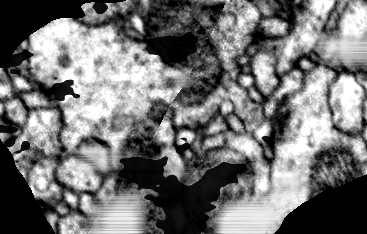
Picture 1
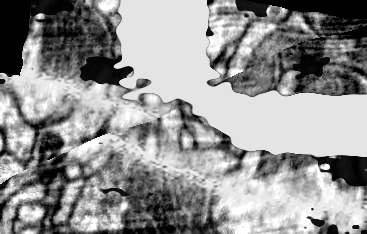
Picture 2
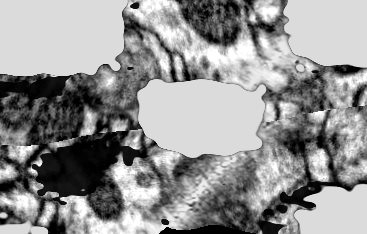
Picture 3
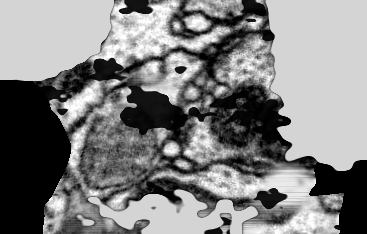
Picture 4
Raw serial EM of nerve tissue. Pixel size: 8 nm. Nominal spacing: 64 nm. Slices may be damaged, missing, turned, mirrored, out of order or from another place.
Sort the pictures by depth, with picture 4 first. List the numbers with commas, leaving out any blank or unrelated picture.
4, 3, 1, 2

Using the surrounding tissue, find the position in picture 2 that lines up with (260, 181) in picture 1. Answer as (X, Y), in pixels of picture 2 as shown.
(255, 35)

